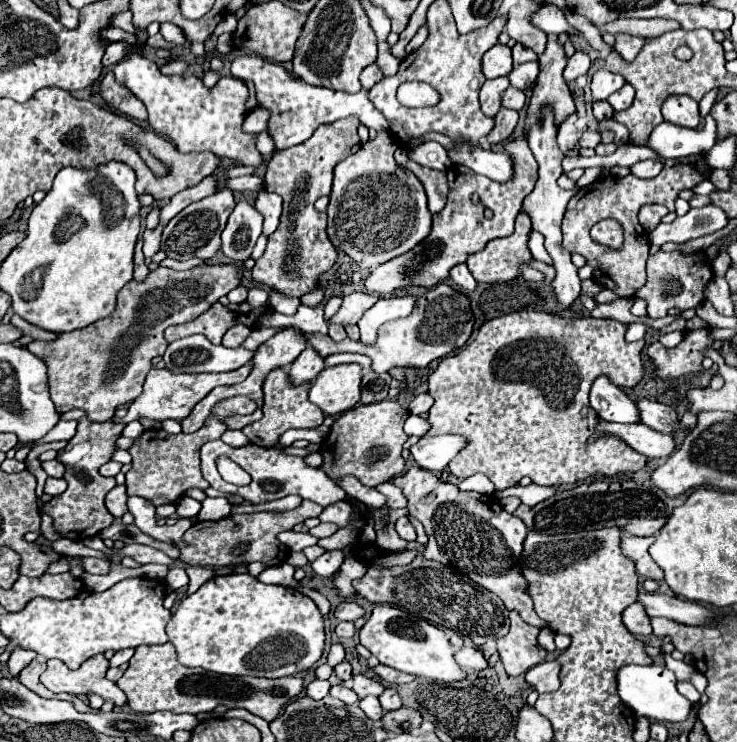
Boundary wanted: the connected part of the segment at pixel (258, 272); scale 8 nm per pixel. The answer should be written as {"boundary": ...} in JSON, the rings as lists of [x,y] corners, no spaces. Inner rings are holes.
{"boundary":[[[356,117],[320,125],[308,141],[274,153],[270,159],[266,189],[284,199],[284,211],[280,227],[268,237],[268,247],[252,269],[256,283],[274,287],[288,297],[302,297],[312,291],[318,285],[320,275],[336,263],[336,249],[326,235],[326,213],[316,211],[314,203],[318,197],[330,195],[334,167],[360,149],[358,125],[360,121],[356,121]]]}

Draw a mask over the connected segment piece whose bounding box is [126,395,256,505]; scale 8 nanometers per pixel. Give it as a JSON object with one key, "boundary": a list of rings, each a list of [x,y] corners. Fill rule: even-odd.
{"boundary":[[[228,397],[218,401],[218,405],[212,407],[212,415],[206,419],[204,427],[198,429],[196,433],[178,433],[178,435],[168,435],[168,433],[158,433],[154,429],[144,431],[136,443],[130,447],[132,455],[132,469],[126,473],[126,489],[128,495],[140,495],[148,501],[154,501],[154,505],[164,505],[164,503],[176,503],[186,489],[198,487],[206,489],[208,481],[200,473],[200,447],[212,439],[220,439],[222,433],[228,429],[224,423],[226,417],[232,415],[250,415],[256,411],[256,403],[248,397]],[[154,435],[166,435],[162,439]]]}

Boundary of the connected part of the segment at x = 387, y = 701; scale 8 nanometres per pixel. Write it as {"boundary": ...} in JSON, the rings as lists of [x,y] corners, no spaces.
{"boundary":[[[388,687],[382,695],[380,695],[380,703],[386,711],[396,711],[402,707],[402,701],[400,701],[400,695],[396,693],[394,687]]]}

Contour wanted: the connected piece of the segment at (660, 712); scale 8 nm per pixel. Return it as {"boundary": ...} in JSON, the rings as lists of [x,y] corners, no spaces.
{"boundary":[[[624,665],[616,671],[616,683],[618,683],[618,695],[620,699],[634,709],[636,715],[642,715],[650,721],[672,721],[672,723],[680,723],[688,717],[692,703],[682,697],[676,689],[676,675],[664,667],[664,665]]]}

